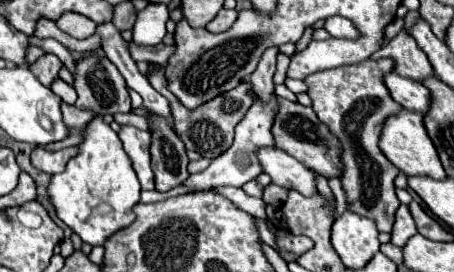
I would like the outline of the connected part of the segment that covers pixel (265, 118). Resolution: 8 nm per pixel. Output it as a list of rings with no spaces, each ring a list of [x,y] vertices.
[[[269,47],[263,53],[263,57],[261,57],[261,61],[259,61],[259,65],[255,69],[255,73],[249,79],[251,85],[253,85],[255,103],[247,111],[245,119],[237,125],[233,145],[223,155],[219,155],[217,159],[213,159],[211,165],[205,171],[189,175],[189,179],[185,181],[187,187],[193,187],[195,191],[209,191],[209,189],[215,189],[215,187],[221,187],[221,185],[241,187],[247,181],[251,181],[251,179],[255,179],[255,177],[259,177],[263,173],[263,167],[259,165],[259,159],[257,159],[255,153],[259,149],[263,149],[263,147],[275,147],[273,133],[271,133],[271,125],[275,123],[275,113],[277,113],[277,95],[275,95],[275,85],[273,85],[275,61],[277,61],[277,47]]]

